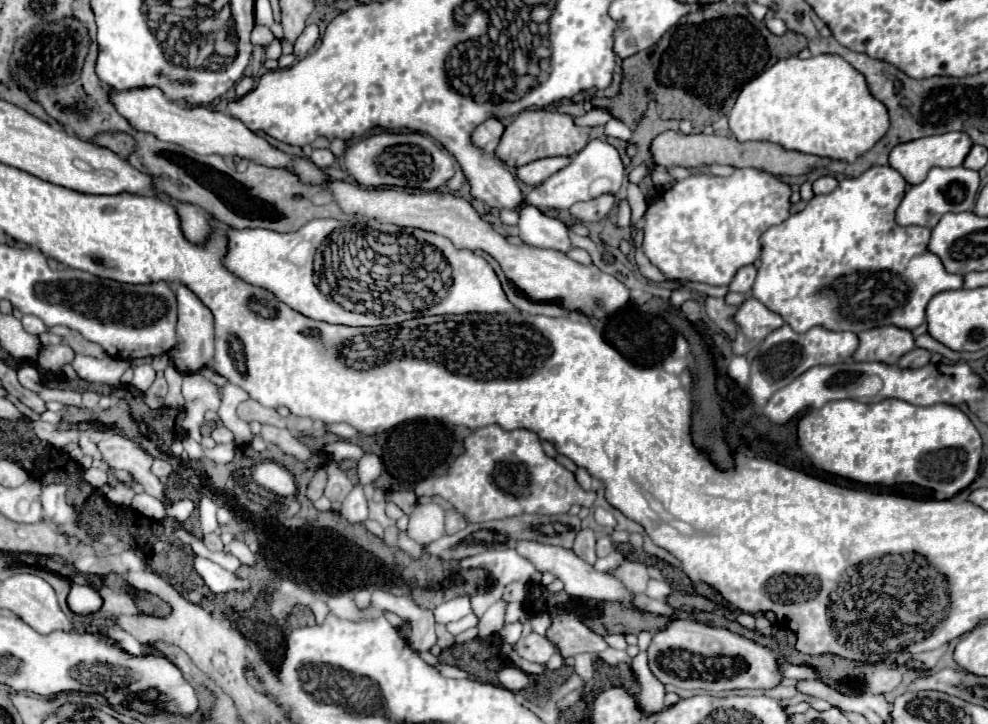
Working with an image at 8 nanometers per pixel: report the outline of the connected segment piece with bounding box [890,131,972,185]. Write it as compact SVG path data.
M958 131L958 133L944 133L944 135L934 135L934 137L922 137L910 143L902 143L898 147L892 149L890 153L890 165L910 183L910 185L918 185L924 181L926 173L932 167L960 167L968 155L972 147L970 137L966 137L966 133Z

